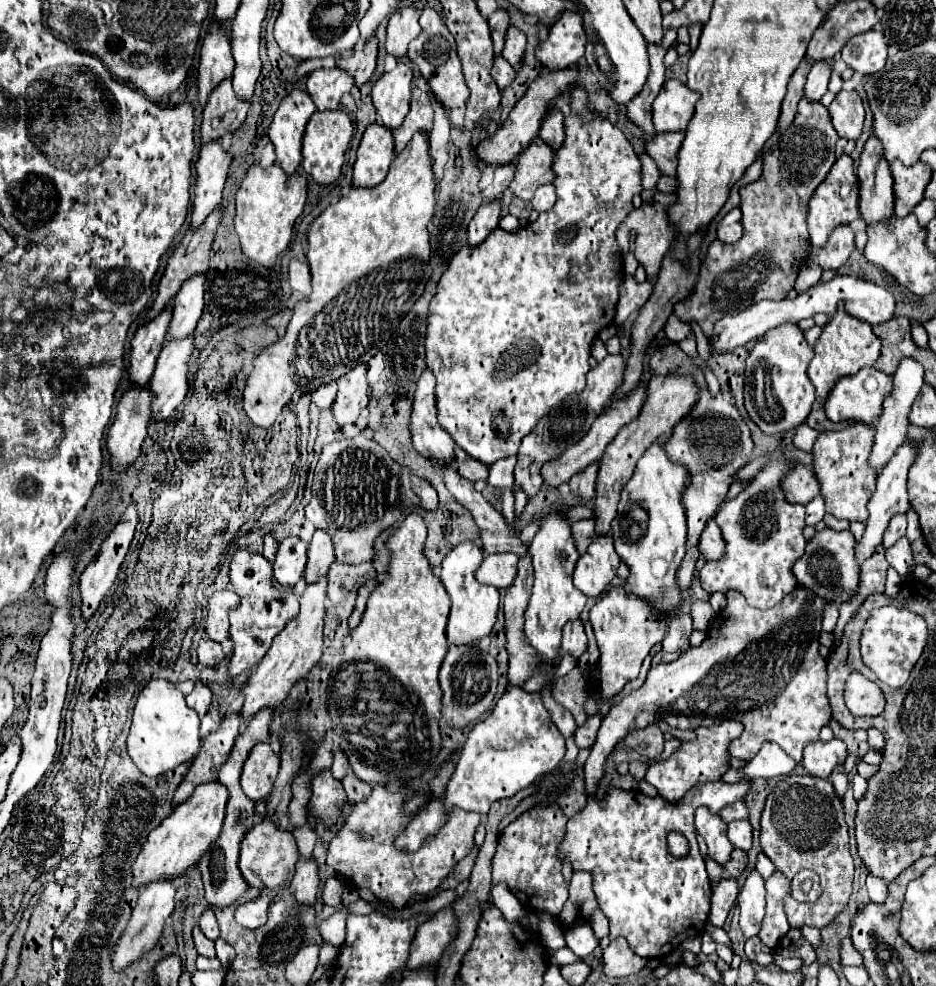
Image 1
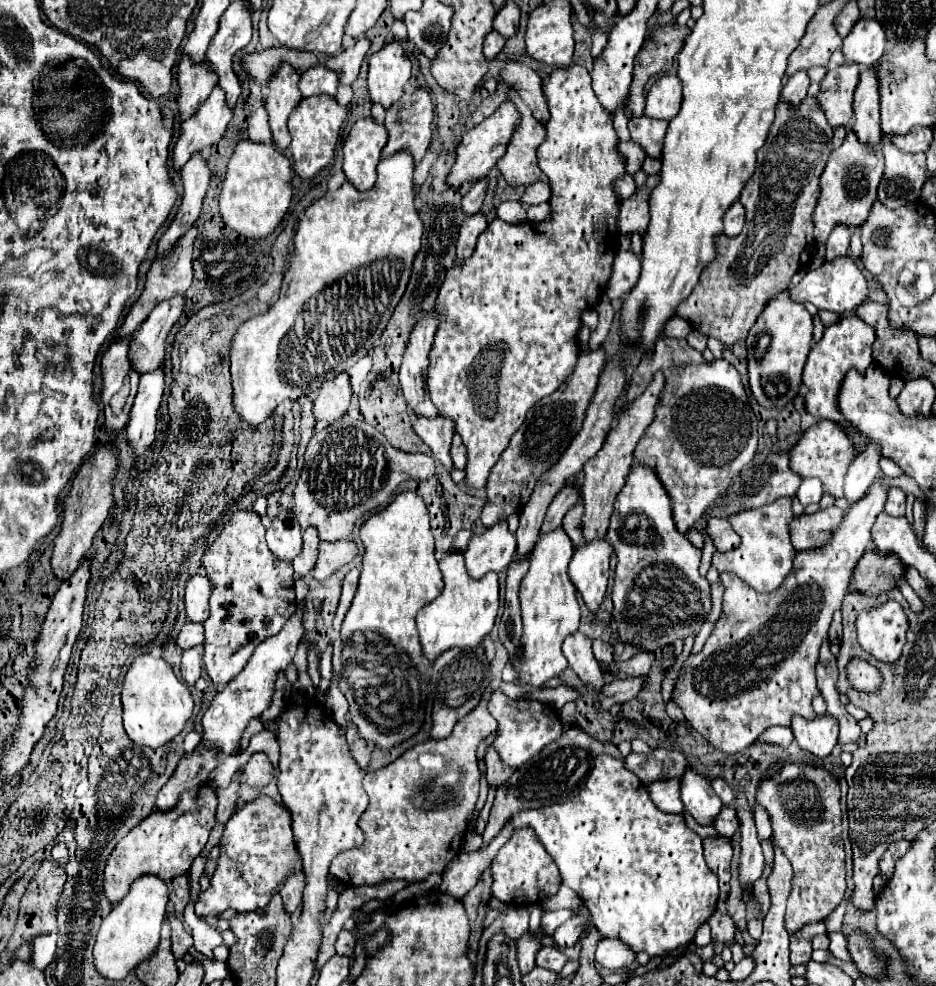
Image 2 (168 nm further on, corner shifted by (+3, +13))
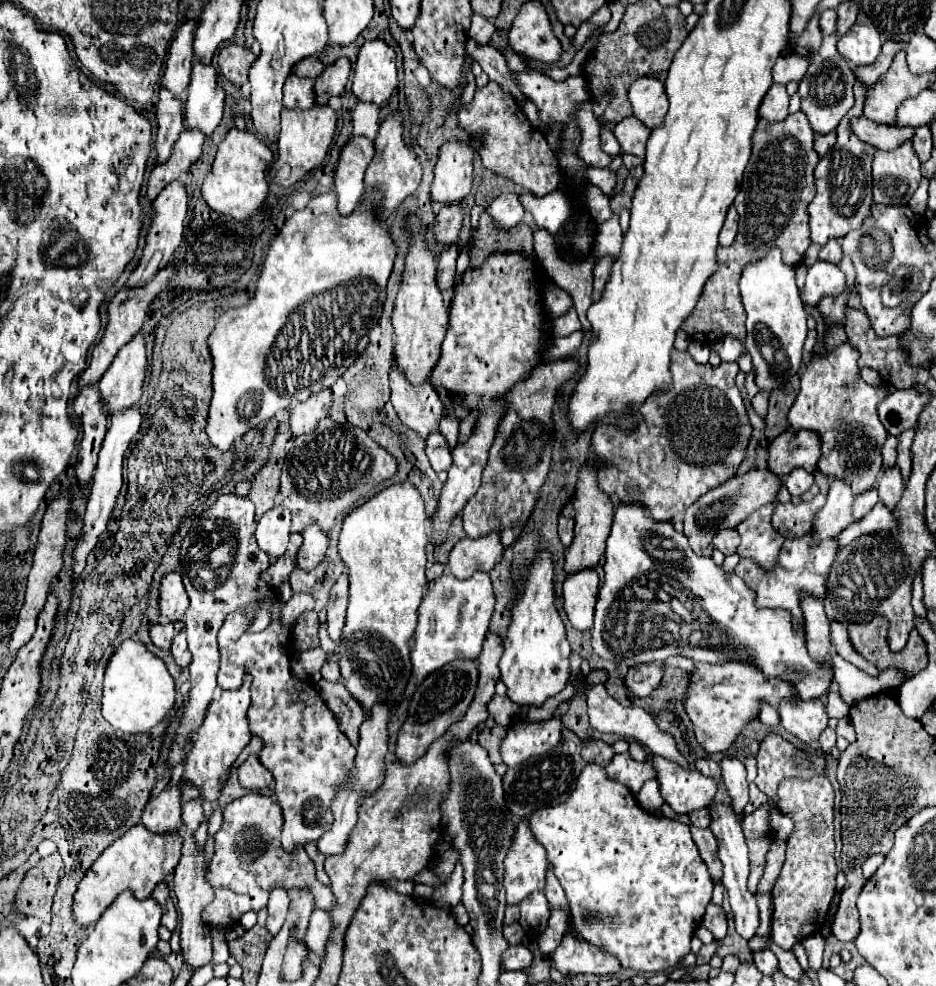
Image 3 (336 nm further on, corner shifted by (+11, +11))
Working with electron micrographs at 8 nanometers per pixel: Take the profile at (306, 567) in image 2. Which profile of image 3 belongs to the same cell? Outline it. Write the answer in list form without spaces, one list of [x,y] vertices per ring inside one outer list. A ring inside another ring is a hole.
[[[290,534],[290,542],[288,542],[288,548],[286,552],[276,560],[276,564],[270,564],[262,574],[260,578],[272,586],[272,588],[278,588],[282,582],[288,582],[288,576],[290,572],[296,568],[296,550],[300,548],[300,534]]]

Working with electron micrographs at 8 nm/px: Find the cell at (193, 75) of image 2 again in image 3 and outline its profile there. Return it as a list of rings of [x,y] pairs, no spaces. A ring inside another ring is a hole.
[[[160,90],[160,100],[156,104],[156,164],[162,164],[168,160],[170,150],[174,142],[178,140],[180,132],[184,130],[184,102],[176,102],[172,94],[166,90]]]

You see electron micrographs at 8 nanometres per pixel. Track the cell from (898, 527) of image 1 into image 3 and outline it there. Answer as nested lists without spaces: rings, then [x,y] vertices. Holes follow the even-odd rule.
[[[890,466],[882,472],[880,476],[880,482],[878,482],[878,494],[880,494],[880,500],[890,508],[894,510],[894,506],[898,504],[898,500],[902,498],[902,492],[904,492],[904,480],[902,480],[902,472],[898,466]]]

